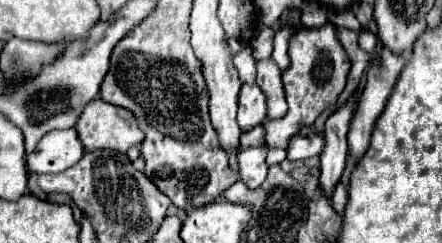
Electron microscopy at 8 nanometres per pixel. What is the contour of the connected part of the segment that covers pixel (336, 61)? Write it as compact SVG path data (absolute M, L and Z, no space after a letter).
M324 23L322 27L312 27L312 29L300 27L290 39L288 53L290 53L290 69L286 69L282 75L286 95L288 95L288 113L280 119L264 119L262 121L262 127L266 131L266 135L264 135L266 145L282 147L282 149L288 147L288 141L292 135L296 135L296 131L300 131L304 125L312 125L324 109L328 109L336 103L336 97L342 93L342 89L346 85L346 75L348 75L348 55L344 51L344 47L340 45L340 41L336 37L336 27L332 23Z

